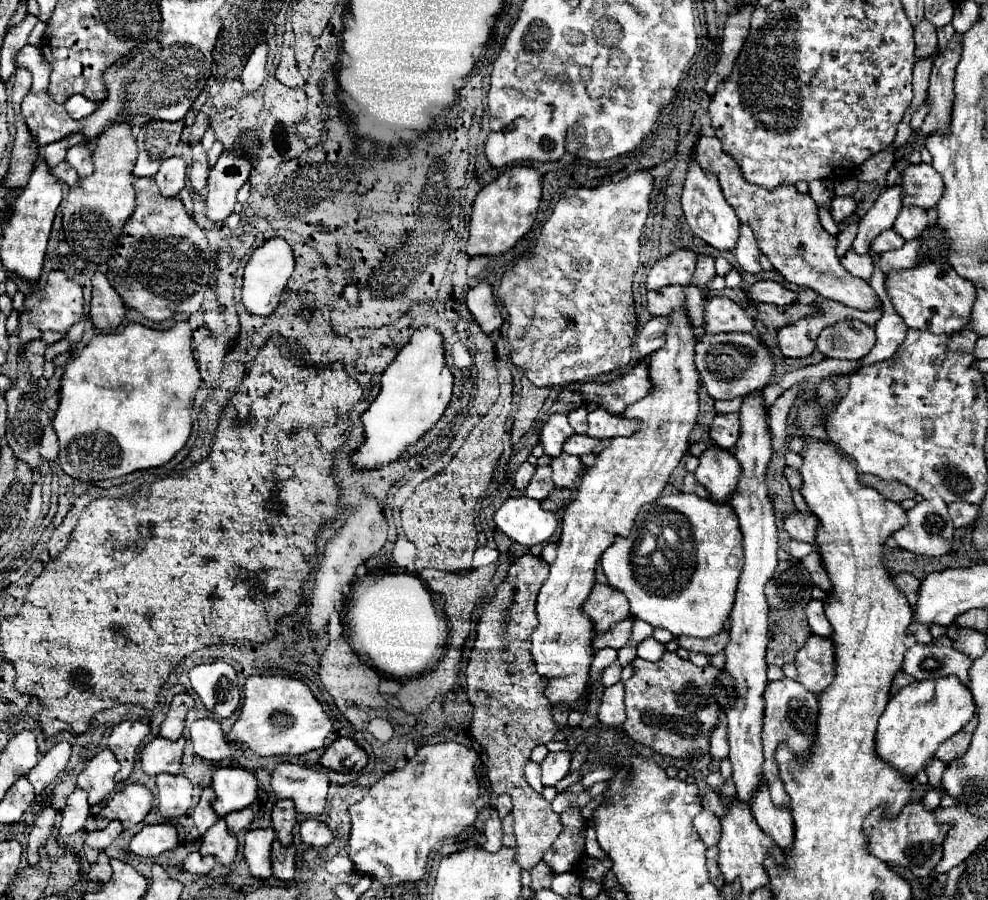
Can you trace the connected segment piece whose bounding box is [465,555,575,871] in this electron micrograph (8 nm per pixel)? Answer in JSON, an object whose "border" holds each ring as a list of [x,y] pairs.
{"border":[[[523,555],[519,557],[511,569],[507,579],[497,587],[493,601],[485,607],[481,613],[479,625],[477,625],[477,637],[475,645],[469,655],[467,663],[467,697],[473,703],[473,723],[471,723],[471,735],[485,747],[489,759],[487,759],[487,775],[491,781],[491,789],[501,795],[507,793],[513,799],[513,817],[515,817],[515,837],[517,837],[517,861],[523,869],[533,869],[541,859],[543,853],[555,843],[555,839],[561,835],[563,827],[559,821],[559,815],[551,809],[551,803],[543,799],[537,791],[529,787],[525,781],[525,765],[531,761],[531,749],[537,745],[545,745],[553,741],[557,733],[565,733],[567,737],[573,735],[575,727],[561,727],[553,721],[553,707],[545,695],[545,689],[549,681],[541,677],[535,669],[535,661],[531,655],[531,633],[539,625],[537,613],[535,613],[535,601],[541,585],[545,583],[549,575],[549,565],[535,555]]]}

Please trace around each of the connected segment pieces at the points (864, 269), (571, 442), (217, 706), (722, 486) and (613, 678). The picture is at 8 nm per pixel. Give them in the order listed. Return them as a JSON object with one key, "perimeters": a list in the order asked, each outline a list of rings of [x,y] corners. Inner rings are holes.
{"perimeters":[[[[847,251],[843,257],[841,257],[841,263],[843,267],[853,273],[855,277],[861,277],[865,281],[871,279],[873,275],[873,261],[871,261],[871,255],[857,255],[853,251]]],[[[575,433],[575,435],[571,435],[571,437],[565,441],[563,451],[569,453],[569,455],[577,455],[577,457],[581,457],[581,455],[591,453],[599,443],[601,443],[601,441],[595,439],[595,437],[589,437],[589,435],[577,435],[577,433]]],[[[225,661],[197,665],[189,671],[191,685],[201,697],[205,709],[215,717],[229,717],[241,699],[237,673]]],[[[707,447],[699,461],[695,471],[697,481],[709,491],[711,499],[729,503],[737,493],[741,479],[741,465],[735,455],[721,447]]],[[[613,663],[613,665],[609,665],[603,671],[603,675],[601,675],[601,687],[607,689],[607,687],[615,685],[619,679],[621,679],[621,665],[619,663]]]]}

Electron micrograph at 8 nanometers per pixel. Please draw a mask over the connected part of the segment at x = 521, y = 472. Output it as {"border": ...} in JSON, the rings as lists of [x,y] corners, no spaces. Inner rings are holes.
{"border":[[[525,461],[525,463],[517,469],[517,473],[515,473],[515,483],[513,483],[513,485],[515,485],[519,491],[525,491],[527,485],[529,485],[529,481],[533,479],[533,475],[535,475],[535,467]]]}

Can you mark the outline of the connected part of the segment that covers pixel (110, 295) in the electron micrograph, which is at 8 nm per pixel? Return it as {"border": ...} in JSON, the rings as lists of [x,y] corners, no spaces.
{"border":[[[103,273],[93,277],[93,299],[91,299],[91,321],[97,329],[115,329],[125,315],[125,305],[117,291],[109,285]]]}

